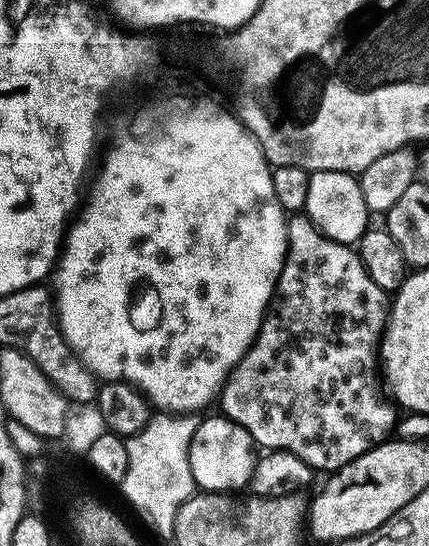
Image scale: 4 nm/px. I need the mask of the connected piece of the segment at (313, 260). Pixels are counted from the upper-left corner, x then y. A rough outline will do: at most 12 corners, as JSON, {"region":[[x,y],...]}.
{"region":[[287,221],[264,321],[218,393],[264,450],[348,468],[389,297],[357,249]]}

